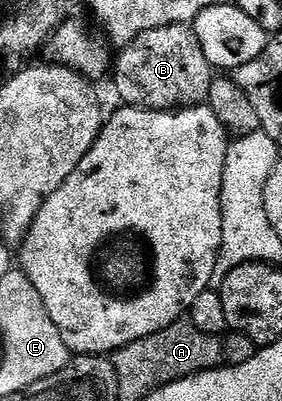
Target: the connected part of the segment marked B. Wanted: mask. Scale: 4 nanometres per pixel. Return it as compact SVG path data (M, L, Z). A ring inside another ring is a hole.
M192 25L154 27L154 31L146 31L129 45L123 46L119 53L120 58L114 61L116 93L124 100L121 102L125 106L175 111L194 109L207 102L214 70L198 43Z

